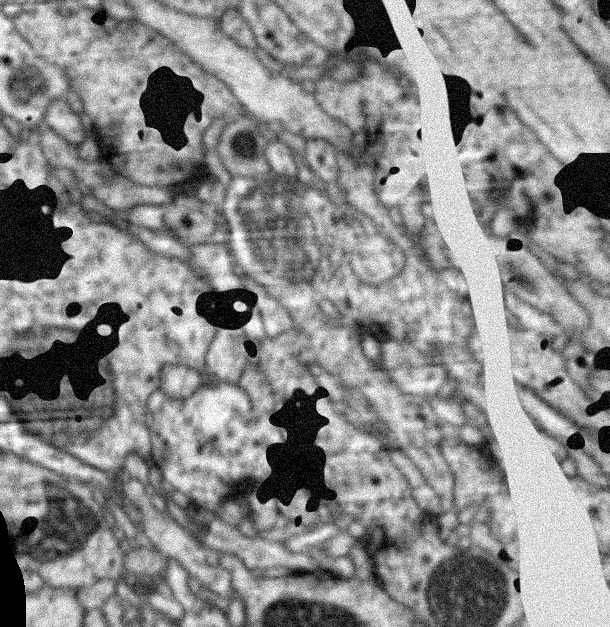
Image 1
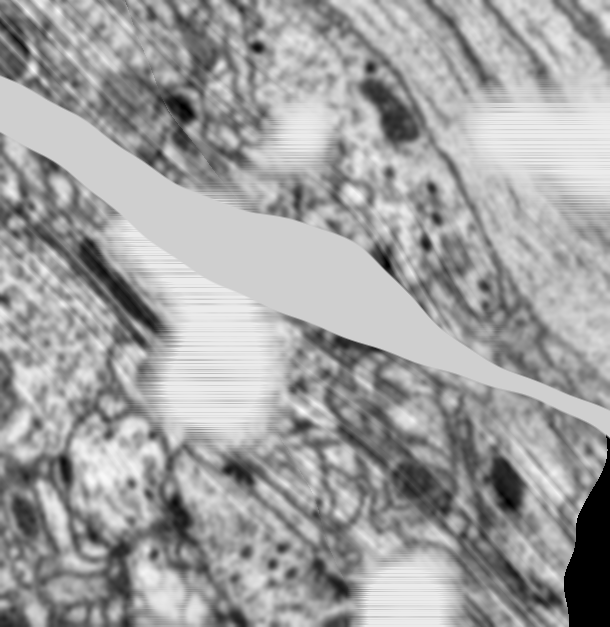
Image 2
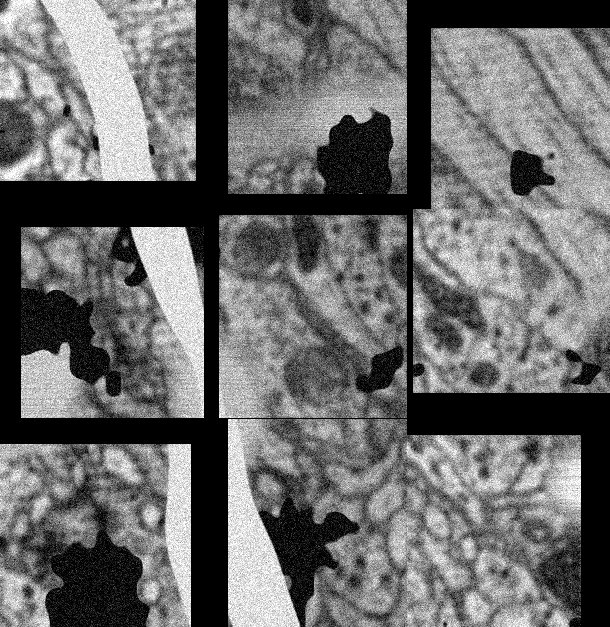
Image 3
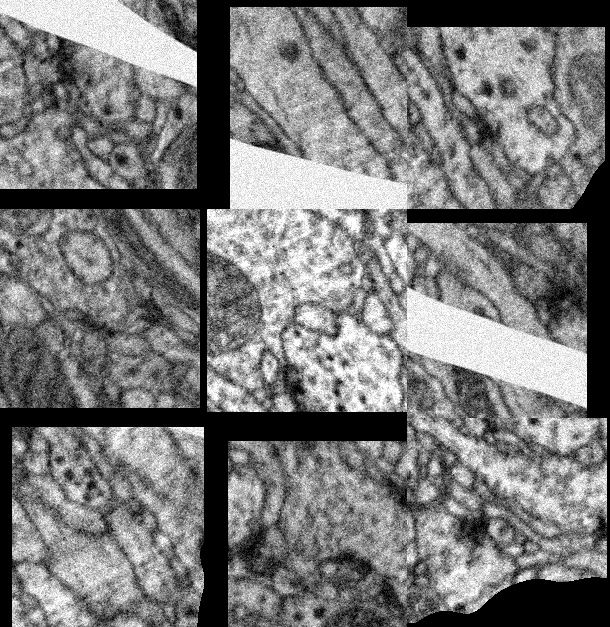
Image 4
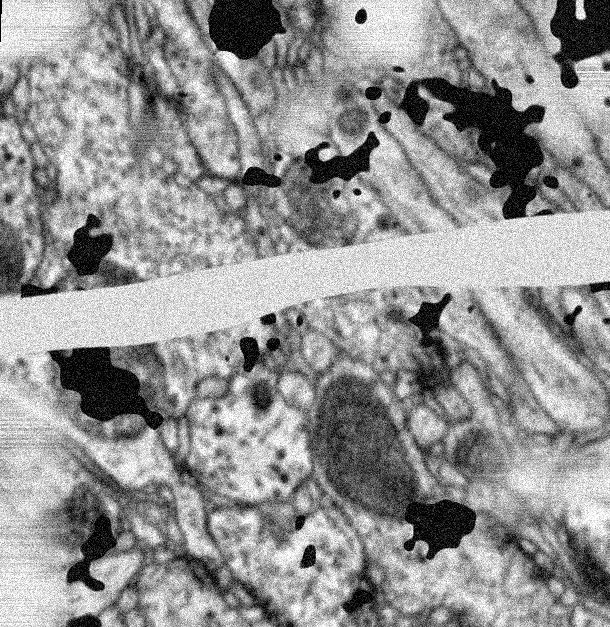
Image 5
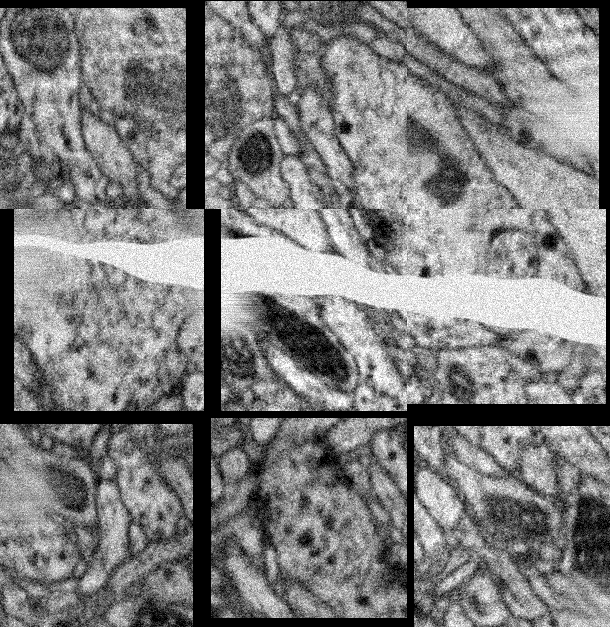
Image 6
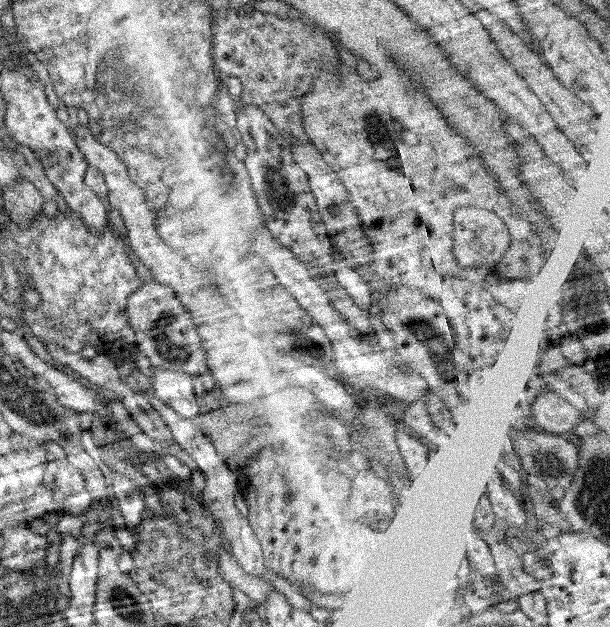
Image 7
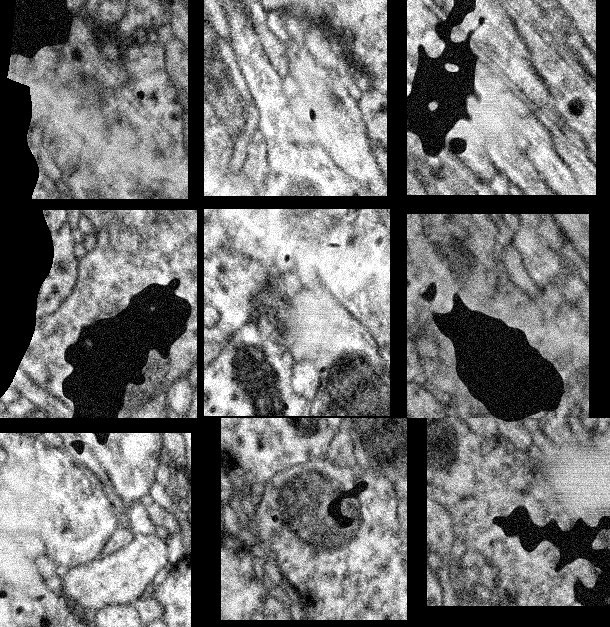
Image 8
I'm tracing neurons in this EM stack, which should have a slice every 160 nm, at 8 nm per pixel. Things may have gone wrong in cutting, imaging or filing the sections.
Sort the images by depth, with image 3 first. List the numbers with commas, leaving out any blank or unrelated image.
3, 7, 6, 2, 1, 4, 5, 8

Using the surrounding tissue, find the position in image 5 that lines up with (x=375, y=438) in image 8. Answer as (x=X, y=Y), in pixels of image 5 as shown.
(x=338, y=461)

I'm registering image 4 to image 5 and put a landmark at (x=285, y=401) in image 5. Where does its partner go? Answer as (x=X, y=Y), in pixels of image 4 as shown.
(x=379, y=333)

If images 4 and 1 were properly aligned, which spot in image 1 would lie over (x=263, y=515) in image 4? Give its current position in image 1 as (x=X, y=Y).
(x=354, y=495)

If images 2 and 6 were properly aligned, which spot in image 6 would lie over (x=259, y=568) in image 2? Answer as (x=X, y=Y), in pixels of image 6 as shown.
(x=334, y=548)

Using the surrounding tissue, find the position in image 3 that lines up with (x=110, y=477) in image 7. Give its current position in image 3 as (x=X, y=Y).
(x=101, y=517)

